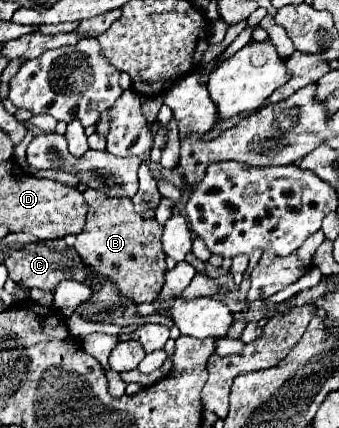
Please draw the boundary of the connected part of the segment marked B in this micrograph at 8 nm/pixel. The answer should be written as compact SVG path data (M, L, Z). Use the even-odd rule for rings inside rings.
M95 189L85 193L89 213L85 229L77 235L75 251L95 277L103 277L115 285L115 291L133 303L151 303L157 299L165 283L165 253L161 247L163 227L155 219L143 219L135 213L131 199L107 197Z

